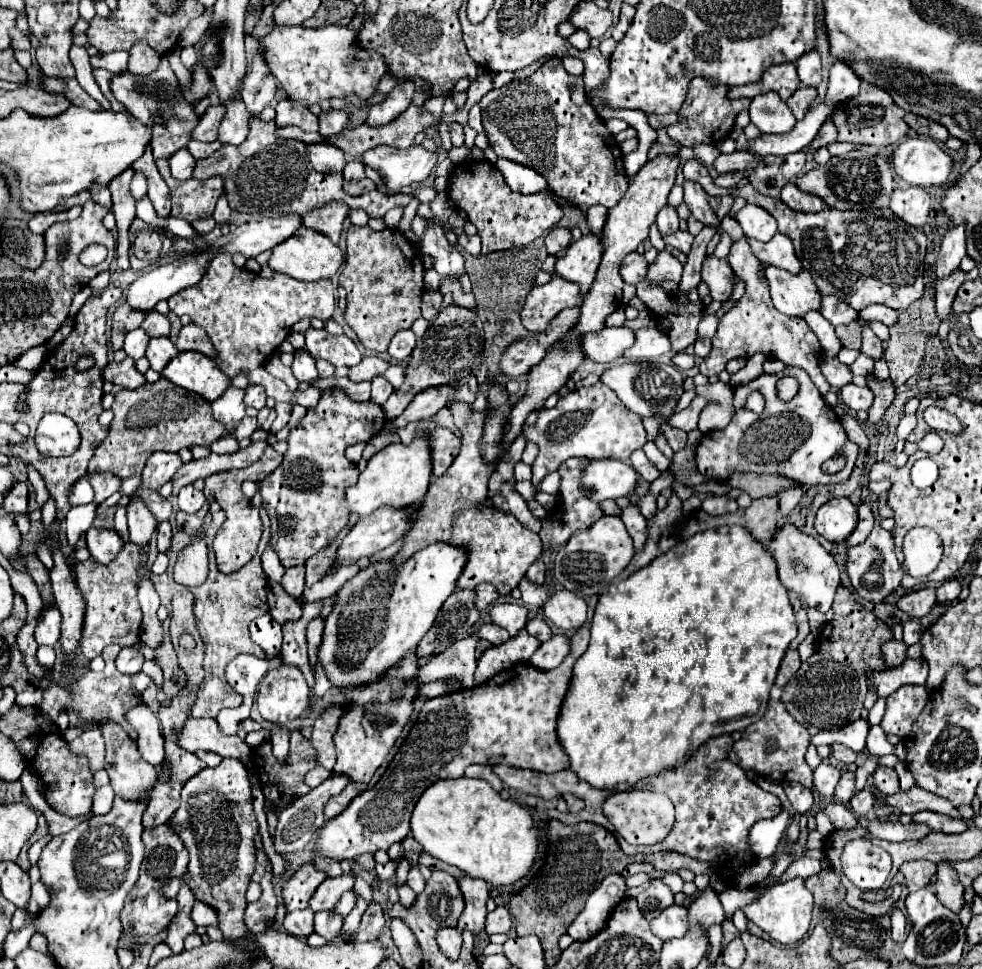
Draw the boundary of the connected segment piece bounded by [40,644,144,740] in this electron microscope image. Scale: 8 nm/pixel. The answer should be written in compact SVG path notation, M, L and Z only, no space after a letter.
M112 644L112 646L106 646L104 652L102 652L102 656L104 656L104 660L106 660L106 668L104 668L102 672L86 672L82 678L76 680L74 686L70 686L70 690L64 688L64 686L60 686L60 684L56 684L56 682L52 682L52 684L46 688L46 692L44 692L44 704L40 706L42 714L44 714L50 722L54 722L54 720L58 718L58 714L64 712L64 710L74 710L74 712L80 714L86 722L96 720L96 722L100 724L102 720L112 720L112 722L124 726L124 728L128 730L128 734L136 740L138 734L136 734L136 730L126 722L126 712L128 712L130 708L138 706L138 704L144 704L144 700L142 700L142 694L132 686L130 676L120 674L120 672L116 670L114 660L116 660L118 652L120 652L118 646L114 646L114 644Z

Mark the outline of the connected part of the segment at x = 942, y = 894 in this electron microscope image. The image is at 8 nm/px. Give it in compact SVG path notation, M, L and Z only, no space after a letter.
M938 862L938 880L934 884L934 892L938 900L942 900L942 906L954 910L954 914L960 914L964 908L964 886L958 882L958 874L946 862Z

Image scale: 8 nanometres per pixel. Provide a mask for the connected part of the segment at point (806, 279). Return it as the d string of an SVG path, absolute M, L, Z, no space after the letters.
M766 266L766 280L770 284L772 304L786 316L804 318L810 310L820 310L822 296L810 274L802 270L800 274L790 274L786 270Z

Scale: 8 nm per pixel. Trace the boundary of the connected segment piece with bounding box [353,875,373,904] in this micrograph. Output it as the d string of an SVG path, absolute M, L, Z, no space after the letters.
M355 875L355 884L353 889L359 896L363 897L368 904L373 901L373 894L370 885L361 877Z

